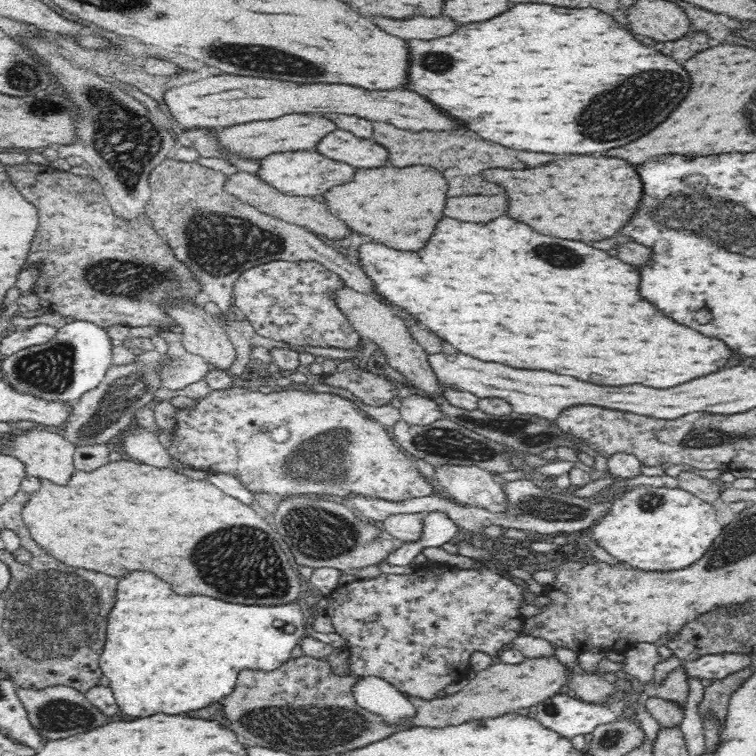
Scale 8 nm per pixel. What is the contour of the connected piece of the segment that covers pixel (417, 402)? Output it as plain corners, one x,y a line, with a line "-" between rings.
414,394
404,397
398,407
402,421
425,429
435,420
443,418
440,407
433,400

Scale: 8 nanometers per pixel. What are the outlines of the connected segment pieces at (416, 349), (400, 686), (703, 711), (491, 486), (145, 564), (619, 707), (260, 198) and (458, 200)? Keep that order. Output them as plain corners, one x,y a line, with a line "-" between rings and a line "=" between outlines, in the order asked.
346,284
337,285
336,288
328,288
325,294
342,311
353,330
360,335
360,338
366,338
366,340
376,344
377,348
386,356
387,363
390,366
397,368
408,380
414,383
414,386
434,394
436,392
438,394
443,393
440,386
437,386
432,371
429,370
427,361
429,354
412,338
410,328
406,326
406,322
402,318
398,318
394,314
392,306
388,306
372,293
360,292
=
432,564
430,566
434,568
426,568
424,572
416,570
416,574
410,576
384,573
378,578
360,579
328,594
325,614
330,616
336,632
346,638
350,646
350,673
382,679
401,692
428,700
448,683
466,675
473,652
495,656
504,644
522,635
523,618
519,606
524,604
524,590
504,578
505,568
500,564
484,565
480,572
474,572
474,569
454,568
449,564
436,568
436,564
=
748,667
726,678
713,680
704,688
702,697
696,704
696,712
700,715
703,726
707,727
708,723
712,723
720,734
727,730
731,696
739,691
753,674
754,672
=
442,464
434,468
433,481
444,488
451,498
462,504
502,512
506,497
500,489
501,481
492,473
476,466
=
123,459
92,472
75,470
64,486
39,479
40,488
30,492
29,500
22,506
22,520
38,546
66,566
110,576
146,570
166,580
176,594
196,592
238,604
276,604
301,598
299,577
288,564
288,556
280,550
273,523
260,519
252,508
230,498
210,482
191,482
170,469
=
561,691
552,698
544,700
543,703
537,704
534,718
542,724
542,727
571,742
574,736
588,738
598,724
608,724
616,721
618,716
626,715
623,711
624,700
624,692
617,692
617,696
613,698
613,703
609,707
600,707
576,699
567,691
=
238,170
234,174
226,175
221,182
222,189
229,195
235,196
243,203
255,206
260,212
281,218
286,222
303,226
308,231
316,233
329,242
336,243
352,232
344,222
335,217
324,203
316,201
311,196
288,196
276,191
260,180
260,177
245,170
=
454,196
444,202
444,216
456,220
492,220
492,216
502,216
508,202
504,196

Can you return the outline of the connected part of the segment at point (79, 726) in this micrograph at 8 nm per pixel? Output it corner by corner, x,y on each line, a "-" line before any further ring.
18,685
15,687
15,693
16,697
20,699
20,705
24,707
26,717
34,731
49,740
66,738
66,736
72,736
78,732
88,732
88,730
94,730
108,722
104,718
104,714
98,712
98,709
88,702
83,692
64,685
44,688
28,688

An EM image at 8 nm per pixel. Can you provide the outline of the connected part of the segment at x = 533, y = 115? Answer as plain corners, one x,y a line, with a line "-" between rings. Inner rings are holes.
516,4
510,10
502,12
500,16
478,22
478,24
460,24
450,36
434,38
434,40
406,40
408,46
408,74
406,74
406,84
404,88
410,92
420,94
426,98
432,106
436,106
440,112
450,116
460,128
490,140
494,144
512,148
512,150
524,150
524,152
544,152
544,154
590,154
590,152
602,152
610,150
622,144
628,144
636,138
642,136
644,132
650,132
660,120
668,118
668,112
680,100
684,98
684,92
688,92
688,72
684,72
682,66
678,66
674,60
654,52
652,48
642,46
632,38
630,32
626,32
616,20
612,20
608,14
584,8
584,10
570,10
570,8
556,8
548,4
-
636,66
648,66
642,74
636,76

